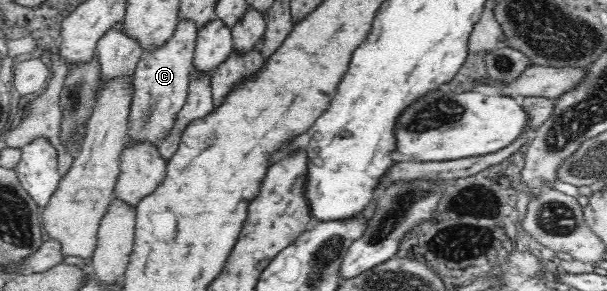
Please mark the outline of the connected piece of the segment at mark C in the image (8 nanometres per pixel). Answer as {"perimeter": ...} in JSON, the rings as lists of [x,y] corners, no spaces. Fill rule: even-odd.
{"perimeter":[[[180,20],[174,33],[161,47],[144,50],[133,73],[133,98],[130,111],[129,141],[147,139],[157,145],[173,127],[179,109],[188,95],[190,73],[197,43],[196,22]]]}

